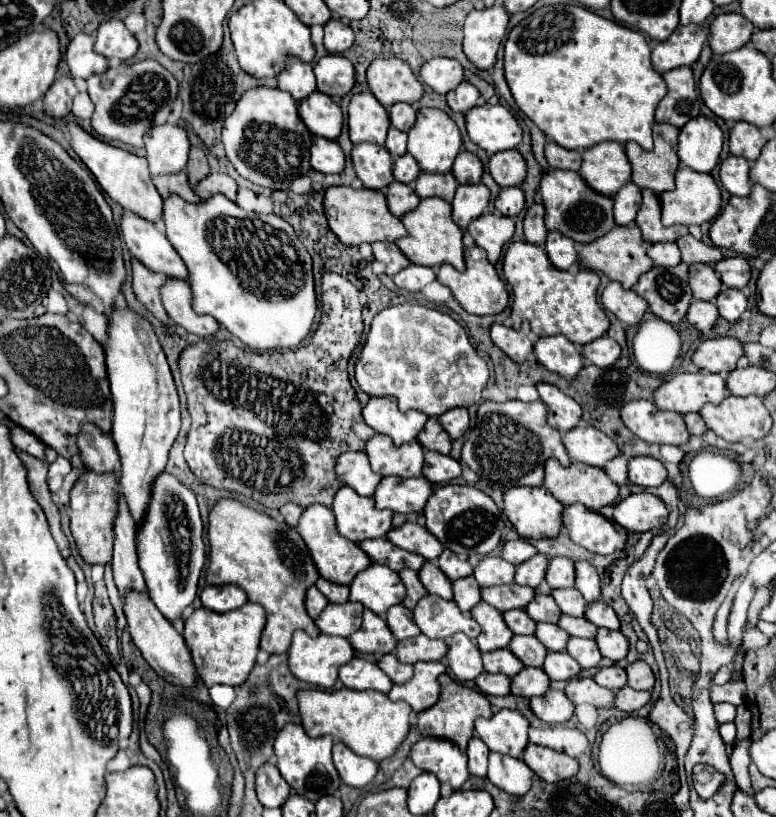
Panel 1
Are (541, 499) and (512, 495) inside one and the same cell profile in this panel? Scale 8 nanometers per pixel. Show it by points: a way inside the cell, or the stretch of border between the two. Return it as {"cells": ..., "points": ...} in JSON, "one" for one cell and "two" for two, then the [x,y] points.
{"cells":"one","points":[[536,508]]}

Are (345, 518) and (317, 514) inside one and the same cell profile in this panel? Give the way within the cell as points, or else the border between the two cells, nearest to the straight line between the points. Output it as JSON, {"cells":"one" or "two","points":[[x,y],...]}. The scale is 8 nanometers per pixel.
{"cells":"two","points":[[331,508],[338,534],[358,545]]}

